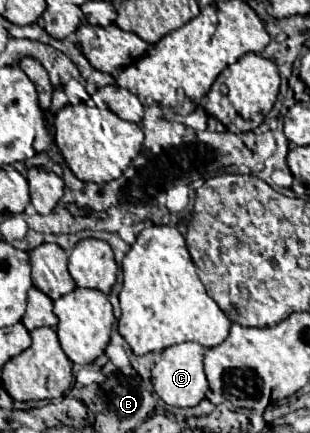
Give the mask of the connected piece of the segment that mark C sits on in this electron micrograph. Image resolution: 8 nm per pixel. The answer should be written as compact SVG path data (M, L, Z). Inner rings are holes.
M197 342L175 344L157 354L157 362L151 370L151 382L153 382L155 392L165 404L189 408L189 406L197 406L205 398L209 384L203 372L203 356L205 356L205 348Z

